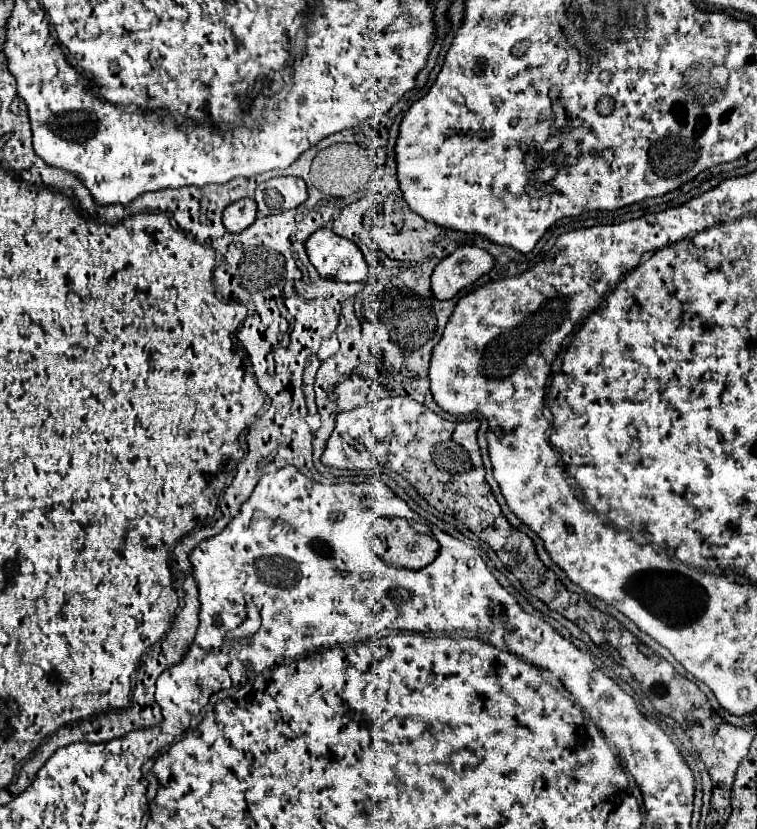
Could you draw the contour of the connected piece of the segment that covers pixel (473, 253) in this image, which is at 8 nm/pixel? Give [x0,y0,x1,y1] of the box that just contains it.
[432,247,494,299]

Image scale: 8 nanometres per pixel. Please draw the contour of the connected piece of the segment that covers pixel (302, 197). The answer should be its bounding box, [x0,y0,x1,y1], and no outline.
[254,177,308,215]

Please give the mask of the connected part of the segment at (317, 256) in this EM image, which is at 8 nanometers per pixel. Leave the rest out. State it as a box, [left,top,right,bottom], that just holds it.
[306,229,368,281]

